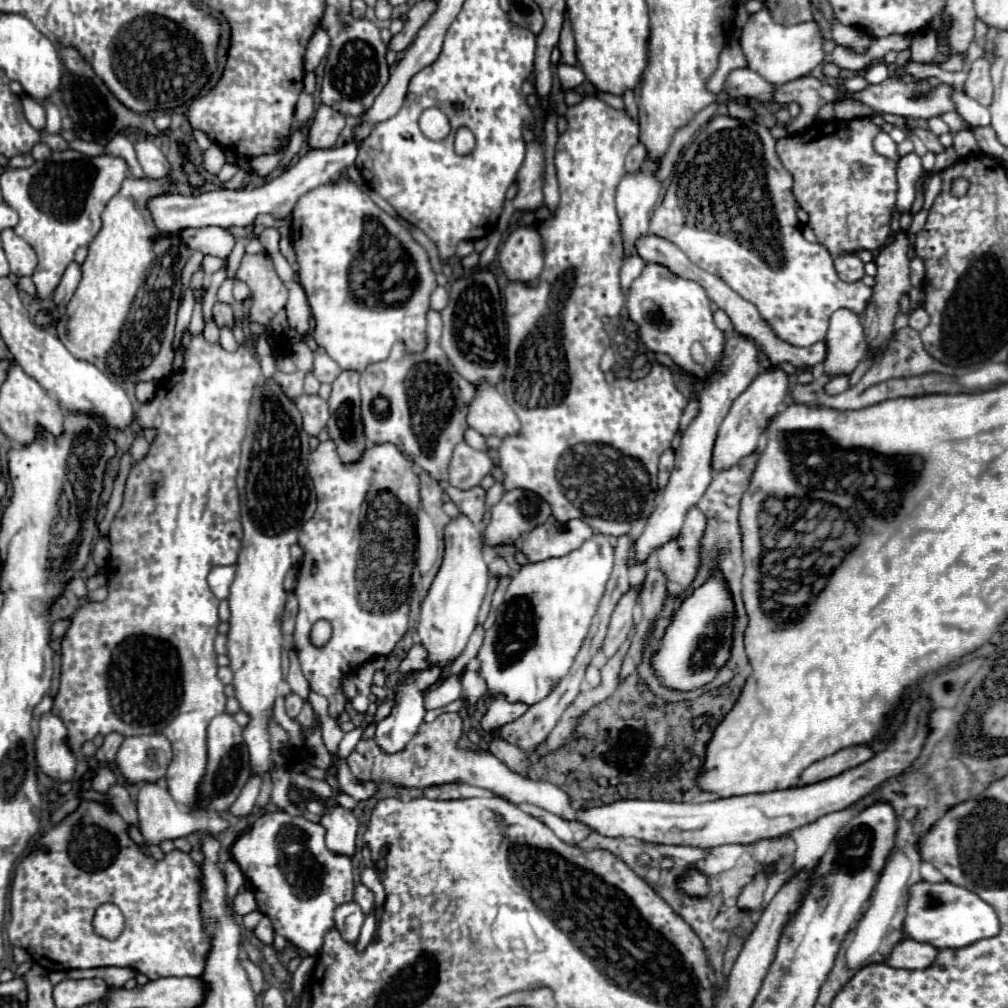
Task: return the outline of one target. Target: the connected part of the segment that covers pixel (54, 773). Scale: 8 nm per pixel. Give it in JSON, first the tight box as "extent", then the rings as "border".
{"extent":[36,714,76,782],"border":[[[54,714],[40,718],[40,734],[36,738],[36,762],[40,770],[56,782],[70,782],[74,778],[76,758],[66,746],[66,728]]]}

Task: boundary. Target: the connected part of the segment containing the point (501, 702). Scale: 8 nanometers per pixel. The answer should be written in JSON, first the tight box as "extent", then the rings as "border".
{"extent":[480,696,528,732],"border":[[[502,696],[494,698],[486,710],[486,714],[480,720],[480,728],[484,732],[496,732],[500,730],[500,726],[514,722],[516,718],[520,718],[524,712],[528,710],[526,704],[510,704],[506,702]]]}

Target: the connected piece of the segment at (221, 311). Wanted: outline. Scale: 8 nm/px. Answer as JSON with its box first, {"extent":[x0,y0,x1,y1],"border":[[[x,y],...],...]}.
{"extent":[212,302,234,328],"border":[[[216,302],[214,308],[212,308],[212,312],[214,312],[214,322],[216,322],[218,328],[222,328],[222,326],[234,328],[234,308],[230,304]]]}

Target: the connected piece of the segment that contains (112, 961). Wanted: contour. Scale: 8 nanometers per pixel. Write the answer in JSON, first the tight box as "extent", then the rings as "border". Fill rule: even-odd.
{"extent":[8,800,210,980],"border":[[[82,800],[82,804],[78,806],[76,812],[72,812],[68,818],[64,818],[60,824],[56,824],[50,832],[46,832],[38,844],[36,844],[36,850],[30,852],[16,868],[16,874],[14,874],[14,882],[12,882],[12,892],[10,892],[10,912],[12,912],[12,918],[10,918],[10,926],[8,926],[8,938],[10,938],[10,944],[12,946],[20,946],[24,948],[32,960],[38,964],[38,966],[44,966],[48,972],[54,972],[54,970],[72,970],[72,968],[100,968],[100,966],[130,966],[130,968],[136,968],[138,972],[146,974],[150,980],[158,980],[158,978],[164,978],[164,976],[200,976],[204,972],[204,966],[206,966],[206,958],[208,958],[208,950],[210,950],[210,936],[204,928],[204,916],[202,916],[202,886],[200,886],[200,866],[182,850],[174,850],[170,854],[164,856],[164,860],[154,860],[146,854],[142,854],[142,850],[128,838],[126,834],[126,822],[114,812],[110,810],[108,806],[104,804],[98,804],[98,802],[88,802],[88,800]],[[98,826],[100,830],[98,832],[82,832],[82,830],[88,830],[88,828],[94,828]],[[106,902],[112,902],[116,904],[122,914],[124,914],[124,920],[126,920],[126,926],[124,926],[124,932],[116,938],[116,940],[106,940],[102,936],[96,936],[94,930],[92,930],[92,912],[94,908],[98,908],[100,904],[106,904]]]}

